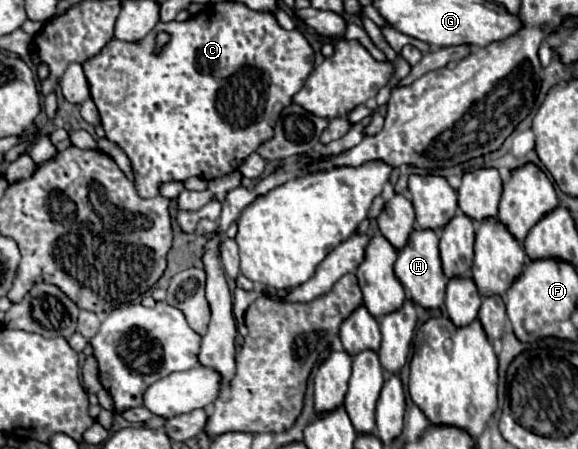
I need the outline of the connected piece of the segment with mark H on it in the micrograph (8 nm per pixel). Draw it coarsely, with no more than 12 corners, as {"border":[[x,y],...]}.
{"border":[[412,231],[394,273],[424,309],[444,305],[434,231]]}

